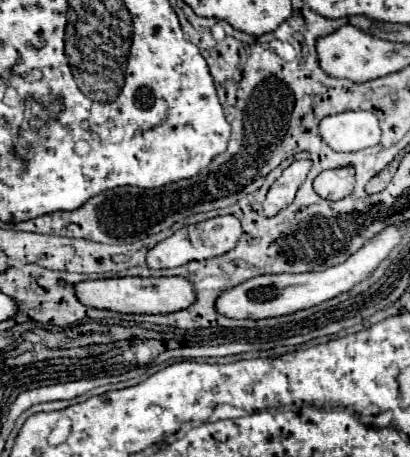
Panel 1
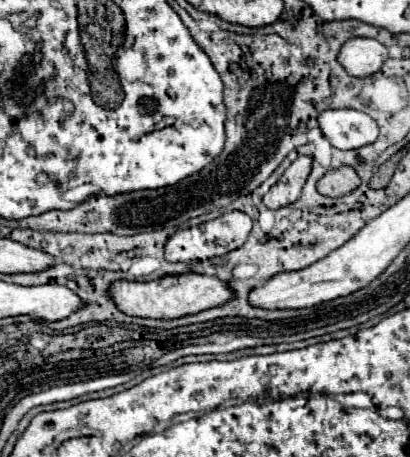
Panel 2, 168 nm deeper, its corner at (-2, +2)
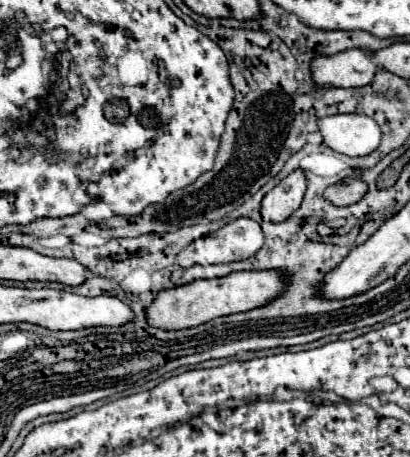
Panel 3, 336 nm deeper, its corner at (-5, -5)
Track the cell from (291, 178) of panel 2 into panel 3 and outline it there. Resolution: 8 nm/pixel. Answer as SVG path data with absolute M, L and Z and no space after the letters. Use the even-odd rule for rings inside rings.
M301 169L281 179L261 201L263 221L281 223L289 215L293 215L303 201L305 189L307 189L307 183L305 183L305 175Z

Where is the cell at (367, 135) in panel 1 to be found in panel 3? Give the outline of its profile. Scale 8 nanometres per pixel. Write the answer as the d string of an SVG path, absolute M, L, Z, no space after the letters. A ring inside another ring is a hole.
M331 115L319 119L317 125L323 135L323 143L347 157L369 155L381 143L379 125L367 115Z

